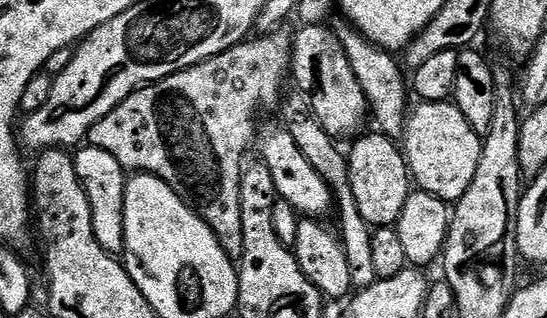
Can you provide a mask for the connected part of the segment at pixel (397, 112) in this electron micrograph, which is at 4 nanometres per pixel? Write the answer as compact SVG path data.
M339 18L339 21L333 24L333 29L337 38L340 39L341 46L344 47L345 56L349 60L349 66L353 68L353 73L357 76L357 82L360 83L361 90L364 91L367 97L367 107L370 115L372 117L375 115L375 124L379 127L376 129L385 136L390 136L392 138L402 137L403 133L407 130L407 117L409 115L409 103L407 104L409 80L406 75L403 77L404 69L401 67L401 64L401 69L399 69L399 64L395 61L398 59L396 59L392 53L388 52L387 49L379 48L373 42L369 42L369 38L365 38L354 26L347 23L346 19Z

